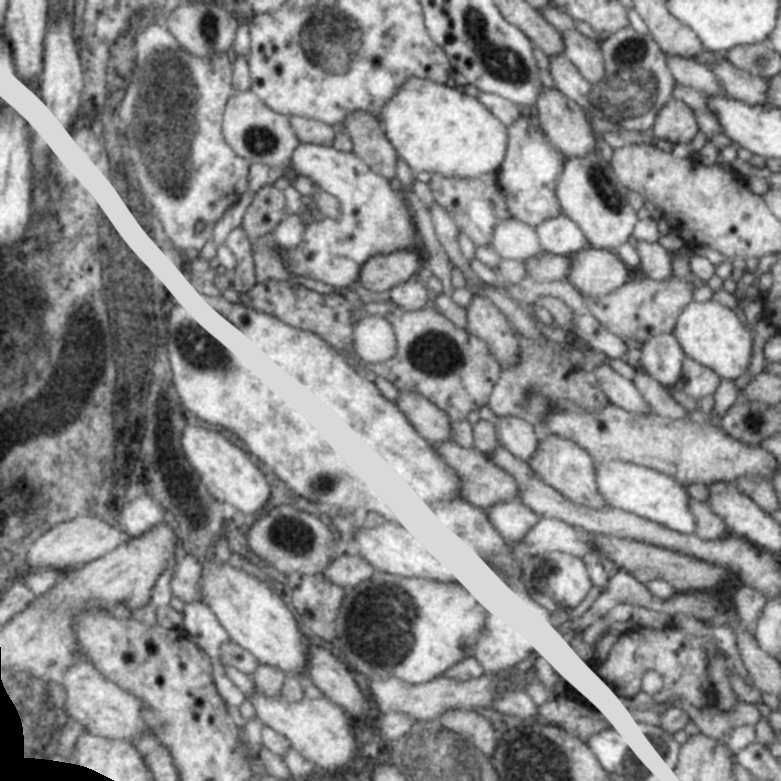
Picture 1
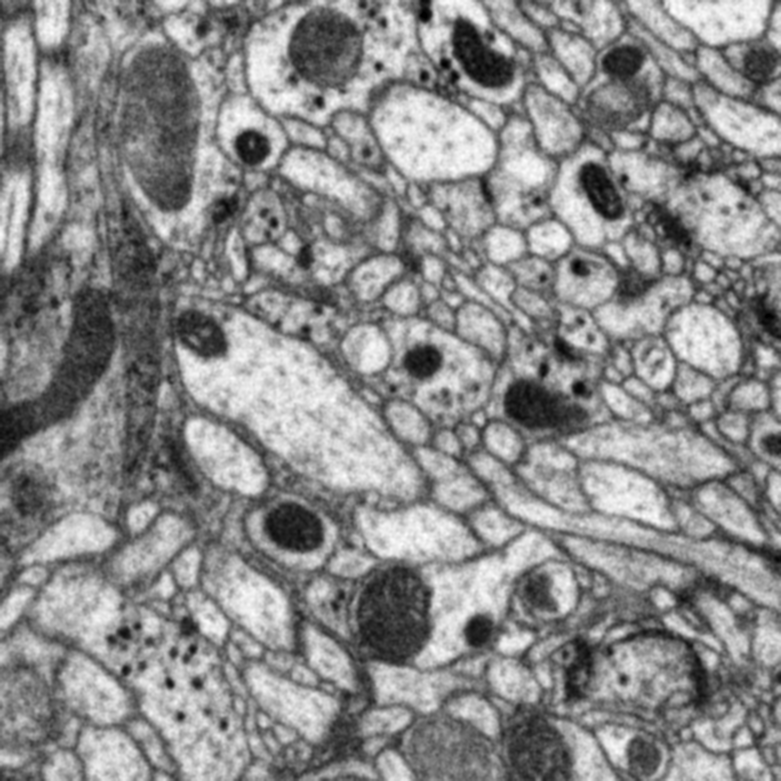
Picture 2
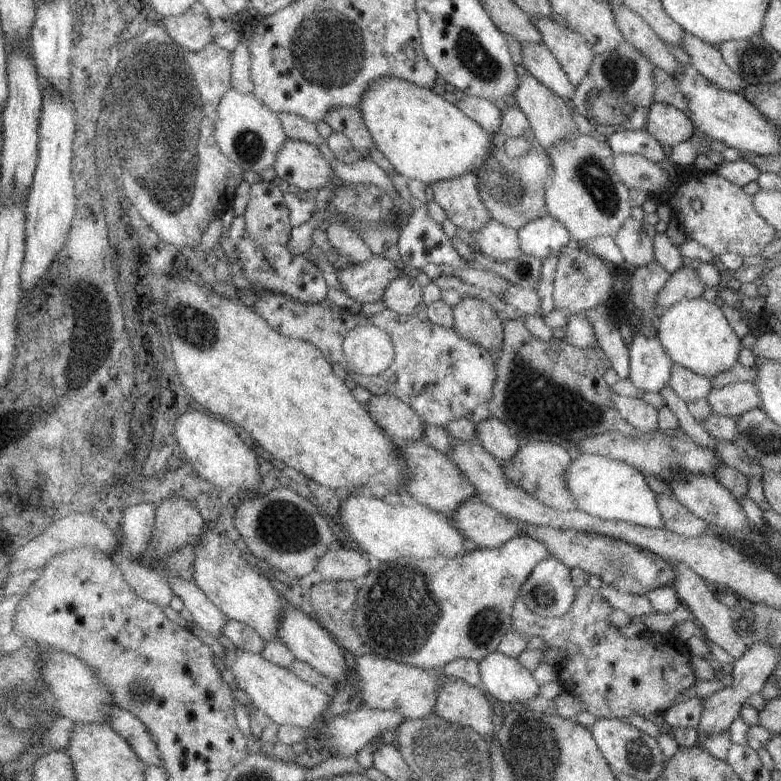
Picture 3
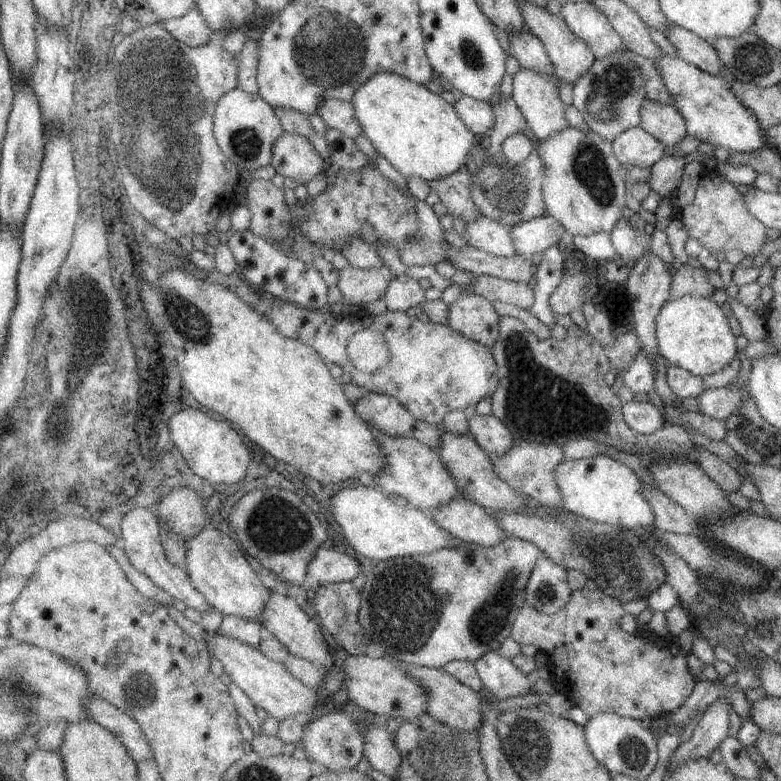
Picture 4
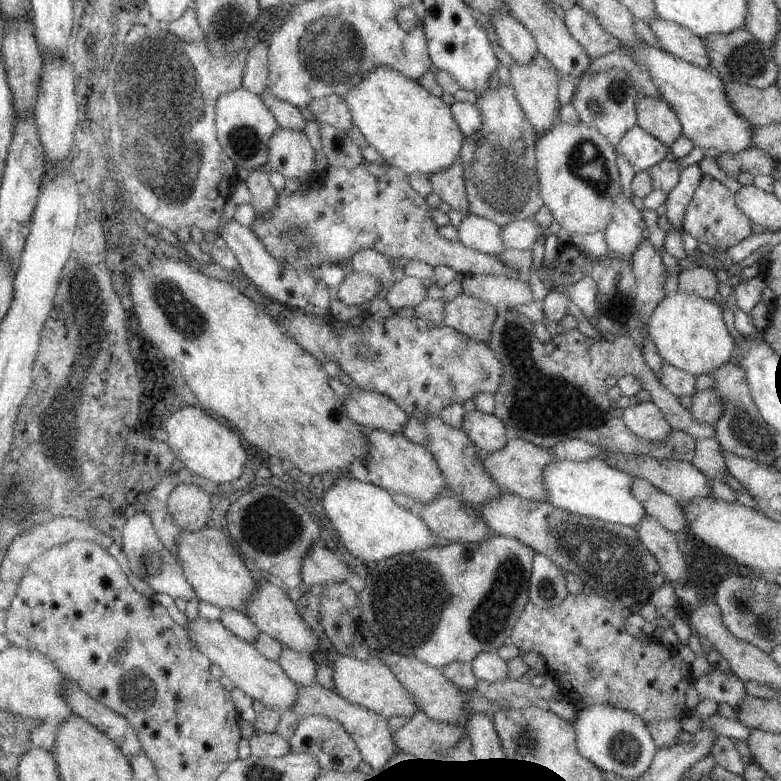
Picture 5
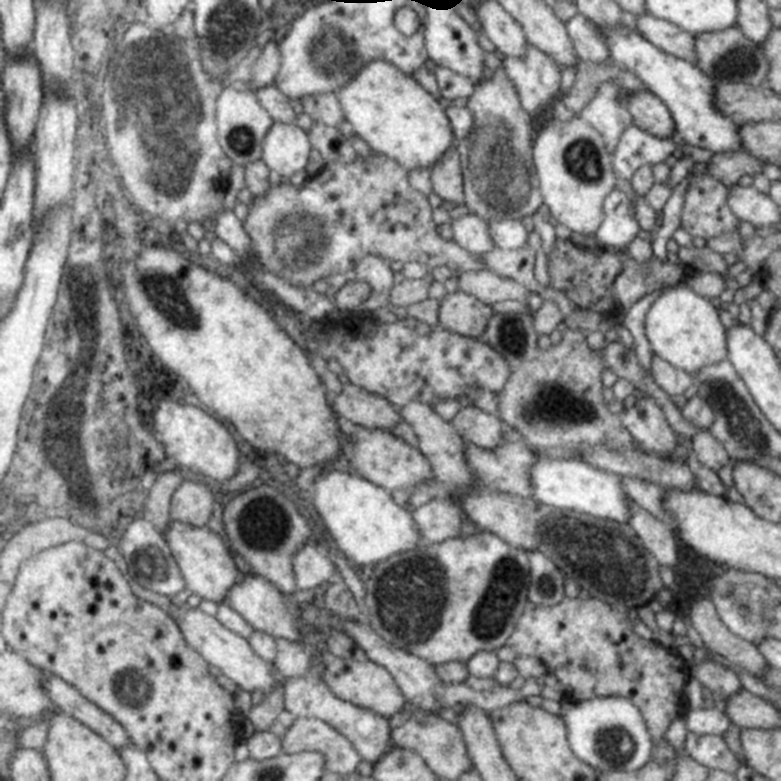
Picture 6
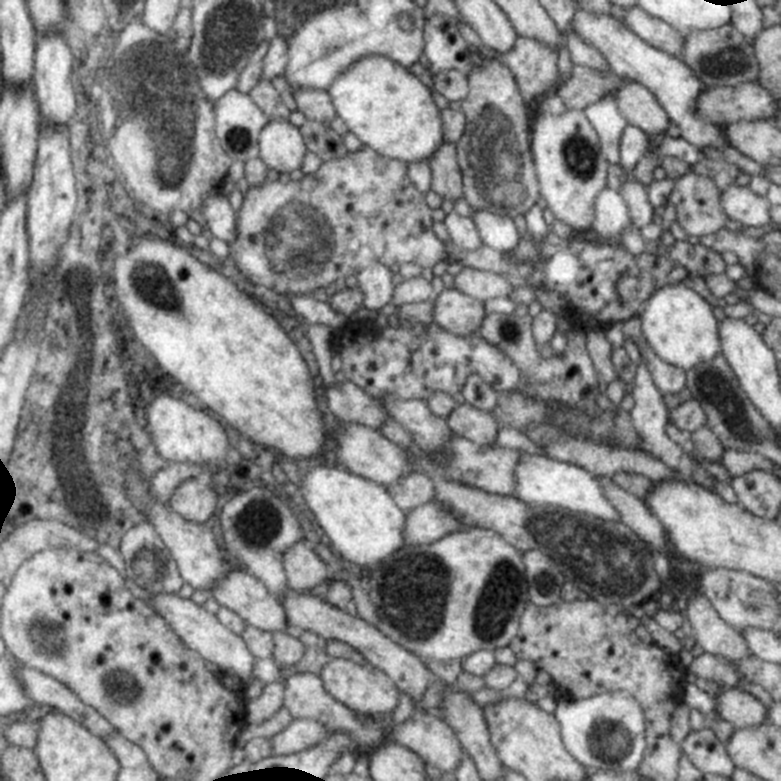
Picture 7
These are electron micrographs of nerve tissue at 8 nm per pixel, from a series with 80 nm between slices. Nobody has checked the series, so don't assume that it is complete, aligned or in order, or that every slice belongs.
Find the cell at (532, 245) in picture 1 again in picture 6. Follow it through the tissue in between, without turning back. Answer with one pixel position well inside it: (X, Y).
(470, 232)

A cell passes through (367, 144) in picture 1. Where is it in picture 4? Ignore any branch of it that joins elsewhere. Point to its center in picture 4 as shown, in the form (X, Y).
(336, 114)

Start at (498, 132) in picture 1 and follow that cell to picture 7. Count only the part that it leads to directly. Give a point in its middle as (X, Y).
(385, 106)

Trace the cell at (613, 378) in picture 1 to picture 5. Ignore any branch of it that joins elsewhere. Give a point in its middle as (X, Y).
(644, 419)

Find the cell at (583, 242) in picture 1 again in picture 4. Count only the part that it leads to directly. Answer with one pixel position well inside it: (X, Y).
(530, 238)

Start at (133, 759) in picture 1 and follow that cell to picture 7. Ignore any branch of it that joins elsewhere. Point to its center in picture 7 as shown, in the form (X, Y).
(75, 763)

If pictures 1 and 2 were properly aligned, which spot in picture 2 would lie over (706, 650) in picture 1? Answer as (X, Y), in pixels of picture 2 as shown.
(702, 654)

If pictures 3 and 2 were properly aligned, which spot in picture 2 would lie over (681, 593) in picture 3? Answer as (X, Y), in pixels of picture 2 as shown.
(681, 593)

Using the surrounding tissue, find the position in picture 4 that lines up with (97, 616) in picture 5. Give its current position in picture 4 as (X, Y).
(97, 616)

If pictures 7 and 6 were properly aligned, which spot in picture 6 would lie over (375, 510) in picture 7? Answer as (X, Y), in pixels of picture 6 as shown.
(375, 510)

